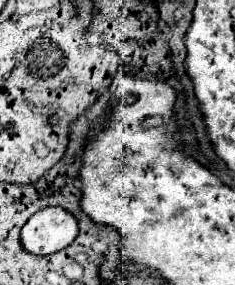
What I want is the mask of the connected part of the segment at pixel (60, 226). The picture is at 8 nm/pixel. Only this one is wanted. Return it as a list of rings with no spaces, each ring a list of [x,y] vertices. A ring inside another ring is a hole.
[[[45,207],[35,213],[21,229],[21,247],[31,255],[53,255],[77,237],[79,227],[71,213],[61,207]]]

